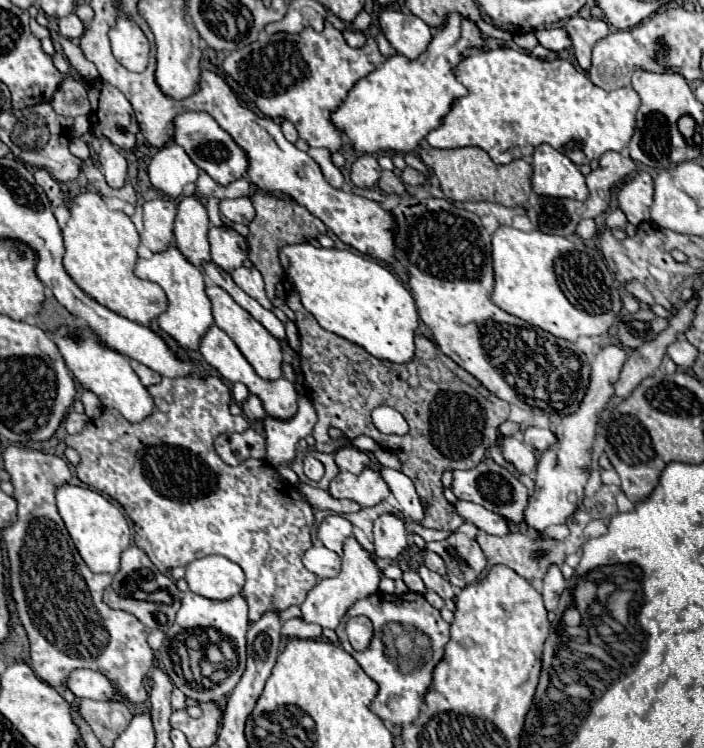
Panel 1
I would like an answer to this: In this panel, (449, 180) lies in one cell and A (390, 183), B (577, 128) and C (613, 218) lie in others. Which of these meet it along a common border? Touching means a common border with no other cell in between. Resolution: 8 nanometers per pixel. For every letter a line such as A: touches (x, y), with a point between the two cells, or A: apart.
A: apart
B: touches (481, 149)
C: apart

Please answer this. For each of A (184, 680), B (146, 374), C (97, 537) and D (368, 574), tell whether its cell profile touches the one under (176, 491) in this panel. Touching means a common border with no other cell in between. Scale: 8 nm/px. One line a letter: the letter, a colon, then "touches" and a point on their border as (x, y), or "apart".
A: touches (247, 605)
B: touches (156, 383)
C: touches (115, 503)
D: touches (309, 591)

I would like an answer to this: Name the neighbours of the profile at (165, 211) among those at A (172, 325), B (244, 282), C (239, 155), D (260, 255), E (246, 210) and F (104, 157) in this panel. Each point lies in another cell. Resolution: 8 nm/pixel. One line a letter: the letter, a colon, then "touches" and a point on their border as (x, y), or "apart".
A: touches (163, 249)
B: apart
C: apart
D: apart
E: apart
F: apart

